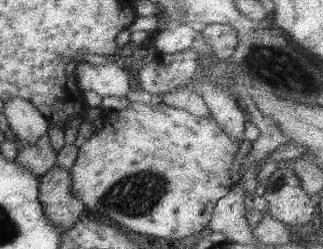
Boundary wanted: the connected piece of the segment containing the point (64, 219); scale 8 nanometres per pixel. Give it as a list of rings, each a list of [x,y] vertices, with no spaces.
[[[53,165],[38,184],[37,197],[44,218],[62,232],[72,228],[84,212],[83,204],[72,196],[70,184],[70,172],[57,165]]]

